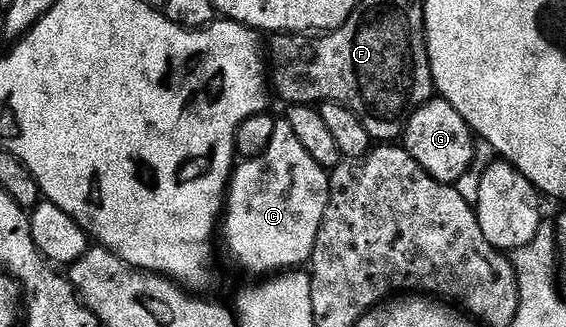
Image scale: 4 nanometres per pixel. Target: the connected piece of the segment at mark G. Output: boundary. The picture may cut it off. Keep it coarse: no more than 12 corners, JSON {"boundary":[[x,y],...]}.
{"boundary":[[441,99],[408,119],[404,148],[457,186],[475,164],[470,124]]}

